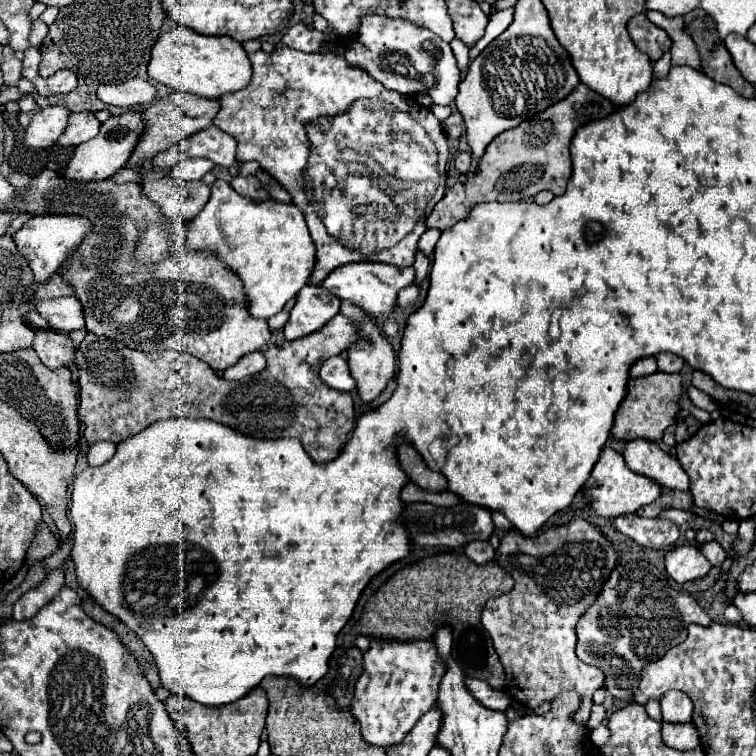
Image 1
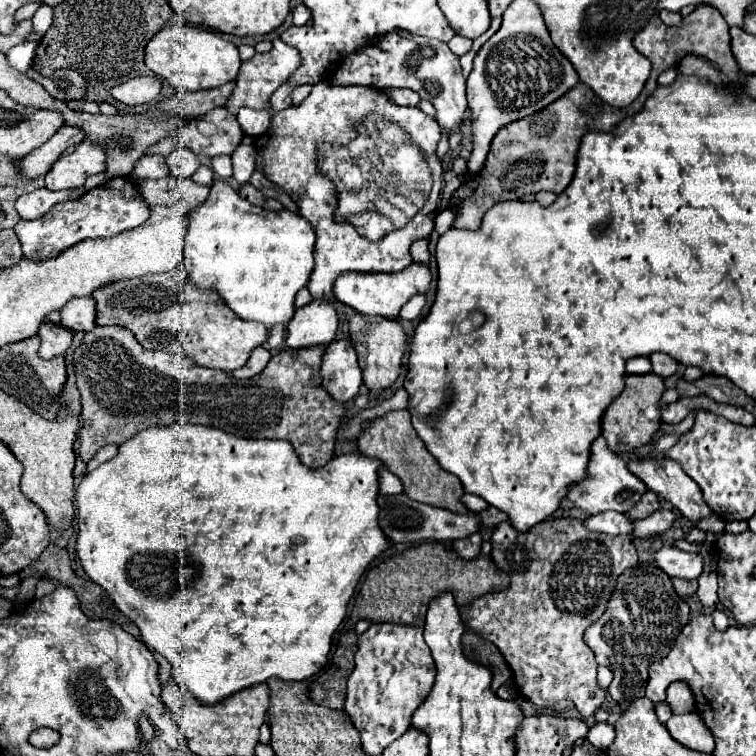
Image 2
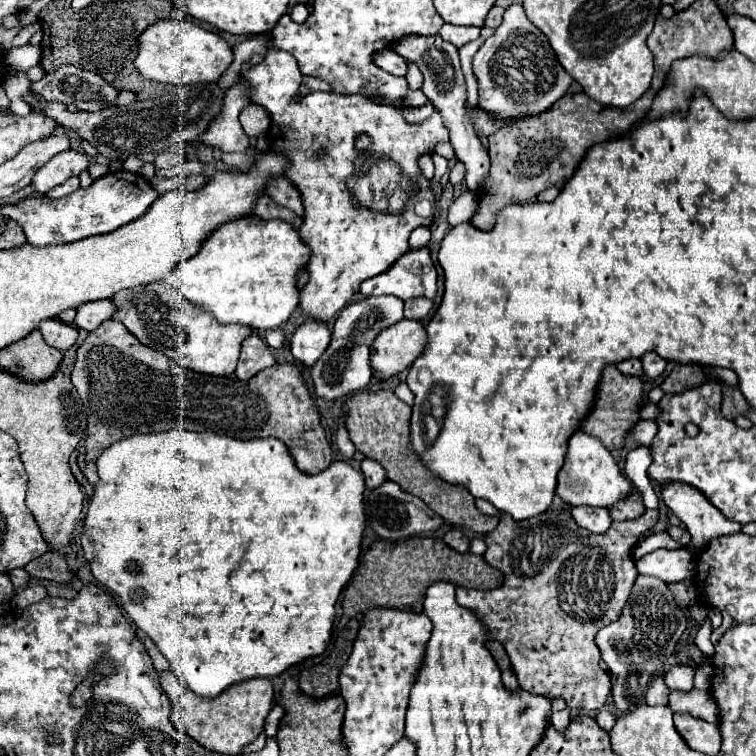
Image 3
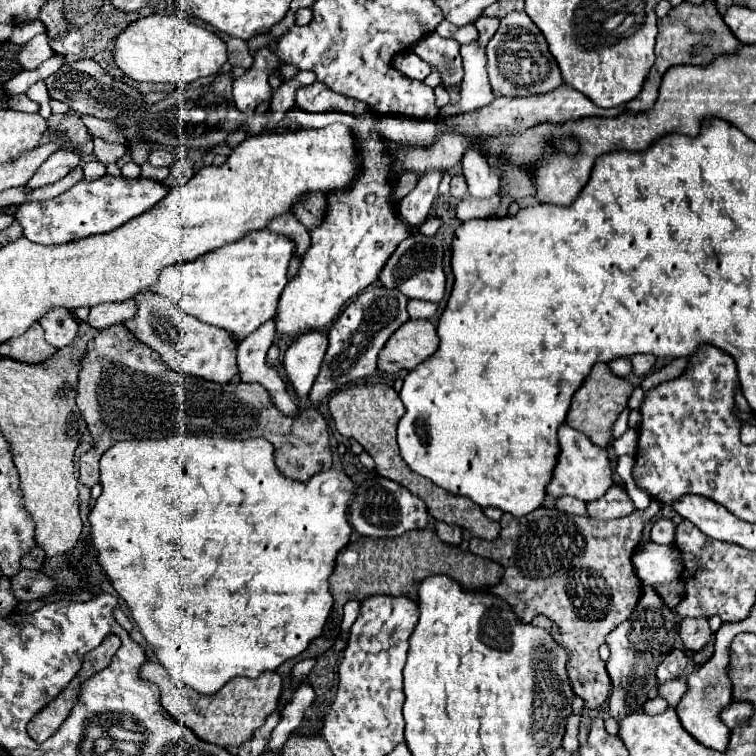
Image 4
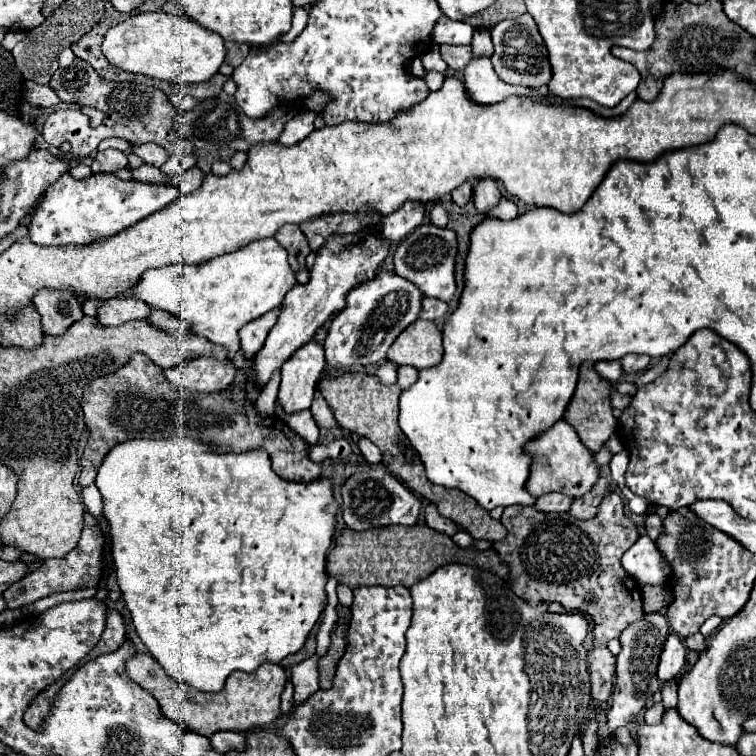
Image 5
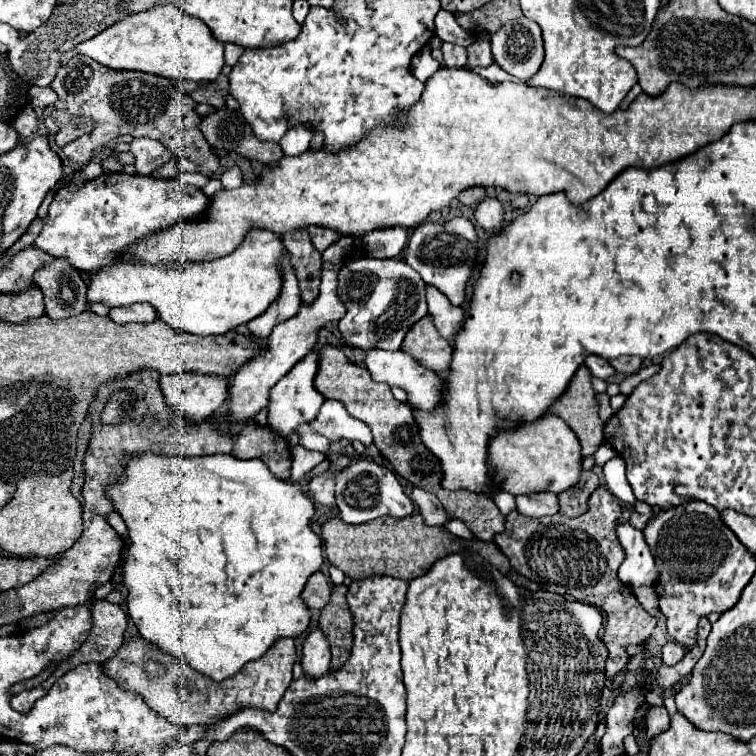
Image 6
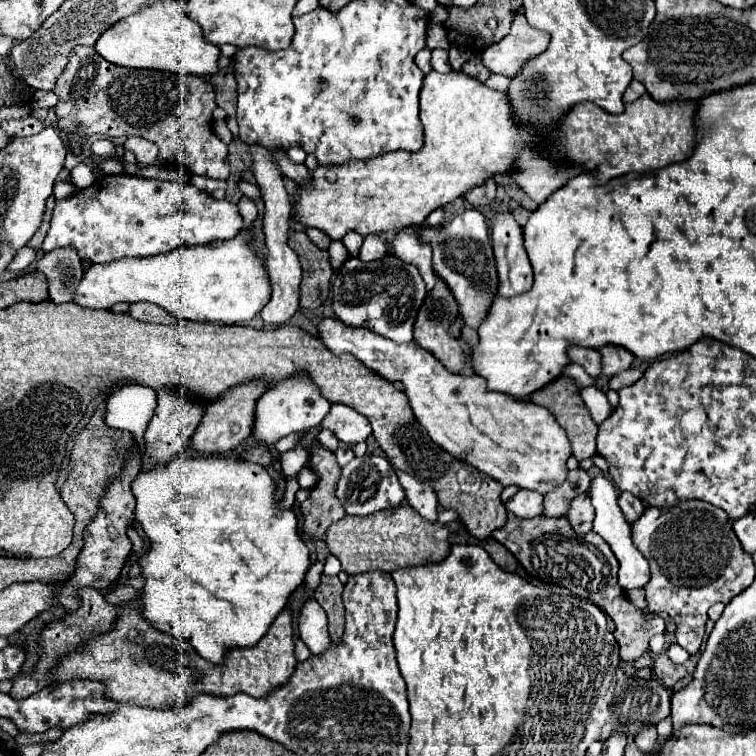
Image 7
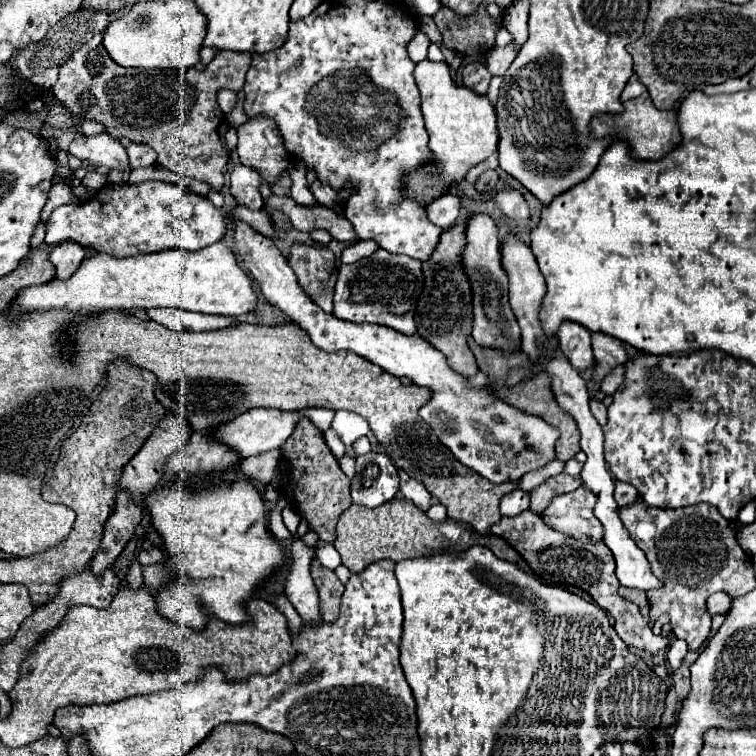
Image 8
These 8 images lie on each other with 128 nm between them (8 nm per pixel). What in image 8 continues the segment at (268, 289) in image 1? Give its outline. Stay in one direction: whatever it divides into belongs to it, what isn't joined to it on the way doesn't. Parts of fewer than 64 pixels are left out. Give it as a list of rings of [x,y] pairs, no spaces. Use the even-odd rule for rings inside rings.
[[[244,164],[234,166],[230,176],[230,192],[234,200],[238,200],[238,204],[248,206],[252,210],[260,210],[262,208],[262,196],[258,190],[260,184],[262,178],[254,168],[248,168]],[[216,242],[196,252],[182,248],[162,250],[156,254],[140,254],[130,258],[114,258],[110,254],[94,254],[86,258],[76,274],[62,282],[52,280],[50,284],[24,288],[10,306],[10,314],[62,308],[68,312],[104,312],[118,310],[128,312],[132,308],[166,308],[176,306],[186,312],[218,314],[218,316],[242,316],[256,310],[258,294],[252,286],[250,276],[238,266],[234,252],[224,244]]]

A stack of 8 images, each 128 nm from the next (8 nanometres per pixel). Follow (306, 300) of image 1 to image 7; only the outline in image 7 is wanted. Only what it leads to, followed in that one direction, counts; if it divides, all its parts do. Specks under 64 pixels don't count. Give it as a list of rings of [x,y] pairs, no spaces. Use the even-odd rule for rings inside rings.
[[[298,372],[294,378],[286,378],[286,382],[278,382],[278,386],[272,386],[262,394],[256,406],[254,438],[264,444],[276,444],[280,438],[292,432],[320,426],[328,410],[330,410],[330,402],[322,398],[320,390],[314,386],[314,382],[310,382],[310,376],[306,372]]]

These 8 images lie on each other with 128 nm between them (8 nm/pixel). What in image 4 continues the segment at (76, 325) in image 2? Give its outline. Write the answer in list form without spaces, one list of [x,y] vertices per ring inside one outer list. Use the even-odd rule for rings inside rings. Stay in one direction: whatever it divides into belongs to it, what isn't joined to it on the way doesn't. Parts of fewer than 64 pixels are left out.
[[[132,298],[124,302],[114,302],[114,304],[98,304],[90,308],[88,324],[96,330],[102,330],[112,324],[122,324],[134,314],[136,314],[136,302]]]

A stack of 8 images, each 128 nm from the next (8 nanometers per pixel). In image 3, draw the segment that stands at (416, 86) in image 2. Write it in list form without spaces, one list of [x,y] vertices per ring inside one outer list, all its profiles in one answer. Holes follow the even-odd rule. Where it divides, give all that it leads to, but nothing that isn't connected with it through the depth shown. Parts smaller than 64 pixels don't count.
[[[406,36],[400,38],[400,42],[394,42],[382,52],[374,54],[374,64],[378,64],[382,70],[394,76],[406,76],[404,68],[398,68],[394,52],[404,58],[404,62],[414,62],[422,76],[422,92],[426,94],[428,102],[434,104],[434,108],[442,114],[446,130],[450,130],[450,142],[454,146],[456,158],[466,166],[466,186],[470,192],[476,192],[478,186],[482,184],[482,178],[486,178],[490,170],[490,160],[488,160],[488,150],[482,146],[478,140],[474,126],[470,122],[470,116],[466,112],[466,86],[464,86],[464,76],[460,70],[460,60],[458,60],[458,48],[454,48],[450,42],[442,40],[440,36]]]

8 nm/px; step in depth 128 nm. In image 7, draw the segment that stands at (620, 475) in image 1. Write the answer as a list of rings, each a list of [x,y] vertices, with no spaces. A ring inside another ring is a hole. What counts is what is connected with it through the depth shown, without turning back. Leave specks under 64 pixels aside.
[[[324,318],[318,324],[318,334],[320,340],[334,352],[334,354],[344,354],[350,352],[354,354],[364,366],[386,378],[388,382],[402,382],[404,392],[408,394],[408,400],[412,404],[416,420],[426,428],[428,436],[442,446],[446,452],[450,452],[454,458],[478,468],[480,472],[488,474],[502,486],[518,486],[526,490],[536,490],[540,494],[548,494],[556,486],[560,486],[566,480],[566,462],[572,456],[572,446],[562,430],[558,426],[556,418],[542,406],[536,406],[532,402],[520,402],[514,400],[506,394],[490,392],[486,390],[486,380],[480,376],[472,374],[452,374],[448,372],[430,352],[420,350],[414,342],[408,344],[396,344],[388,338],[382,338],[378,334],[372,334],[366,328],[352,328],[342,324],[340,320],[334,318]]]

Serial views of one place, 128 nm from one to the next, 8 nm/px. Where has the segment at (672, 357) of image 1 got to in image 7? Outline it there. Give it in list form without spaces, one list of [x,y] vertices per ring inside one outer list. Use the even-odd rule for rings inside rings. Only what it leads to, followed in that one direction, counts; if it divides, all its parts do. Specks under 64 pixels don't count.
[[[602,346],[602,372],[606,376],[614,376],[622,370],[628,370],[632,366],[634,356],[628,350],[622,350],[620,346]]]

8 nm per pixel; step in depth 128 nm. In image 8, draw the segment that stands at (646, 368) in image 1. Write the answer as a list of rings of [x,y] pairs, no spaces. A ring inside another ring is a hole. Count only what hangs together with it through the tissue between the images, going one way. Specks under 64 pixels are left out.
[[[564,322],[558,330],[558,346],[574,366],[574,370],[584,372],[594,366],[594,352],[590,346],[590,332],[574,322]]]

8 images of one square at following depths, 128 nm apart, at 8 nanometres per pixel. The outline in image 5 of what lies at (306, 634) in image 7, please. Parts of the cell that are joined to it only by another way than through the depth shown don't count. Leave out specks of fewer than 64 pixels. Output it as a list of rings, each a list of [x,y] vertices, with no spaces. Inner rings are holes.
[[[312,656],[296,666],[292,666],[292,684],[294,684],[294,706],[302,704],[318,690],[318,656]]]

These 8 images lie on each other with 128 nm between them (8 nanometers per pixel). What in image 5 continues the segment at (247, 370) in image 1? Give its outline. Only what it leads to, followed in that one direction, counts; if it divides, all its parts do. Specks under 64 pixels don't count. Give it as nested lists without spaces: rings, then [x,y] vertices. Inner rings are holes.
[[[276,308],[276,310],[270,310],[268,314],[252,320],[250,324],[246,324],[246,326],[240,330],[240,340],[242,340],[240,350],[242,350],[242,354],[244,354],[248,360],[252,360],[252,358],[258,354],[258,350],[264,346],[270,328],[276,324],[278,314],[280,314],[278,308]],[[276,400],[276,410],[274,410],[296,434],[300,434],[310,446],[318,444],[318,426],[314,422],[314,416],[308,412],[308,410],[300,410],[298,414],[282,414],[282,406],[278,406],[278,400]]]

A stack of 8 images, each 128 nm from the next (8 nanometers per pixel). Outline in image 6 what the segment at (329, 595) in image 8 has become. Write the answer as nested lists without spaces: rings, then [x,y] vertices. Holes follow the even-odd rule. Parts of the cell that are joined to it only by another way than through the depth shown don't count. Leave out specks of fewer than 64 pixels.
[[[334,586],[330,604],[320,612],[320,630],[332,650],[330,670],[342,668],[352,650],[352,614],[346,604],[346,586]]]

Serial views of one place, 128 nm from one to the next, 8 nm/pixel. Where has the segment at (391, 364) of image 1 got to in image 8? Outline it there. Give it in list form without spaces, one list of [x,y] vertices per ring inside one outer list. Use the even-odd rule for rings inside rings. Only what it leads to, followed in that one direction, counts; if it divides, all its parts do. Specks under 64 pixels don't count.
[[[462,220],[458,226],[452,226],[450,230],[446,230],[442,234],[440,244],[436,246],[432,258],[422,264],[424,290],[418,298],[416,328],[418,328],[418,334],[426,342],[430,342],[436,350],[440,350],[446,356],[448,366],[454,372],[470,378],[478,372],[478,364],[476,364],[472,350],[466,344],[466,336],[468,336],[468,332],[472,332],[472,296],[470,296],[472,290],[470,290],[468,278],[462,272],[462,264],[460,264],[460,252],[466,242],[464,230],[466,230],[466,220]]]

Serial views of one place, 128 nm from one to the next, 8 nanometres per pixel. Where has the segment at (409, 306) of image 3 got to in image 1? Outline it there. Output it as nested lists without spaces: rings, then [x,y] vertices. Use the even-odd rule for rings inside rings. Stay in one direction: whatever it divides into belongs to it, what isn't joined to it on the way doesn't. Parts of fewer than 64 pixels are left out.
[[[406,286],[406,290],[398,292],[398,306],[406,308],[410,304],[414,304],[418,298],[418,286]]]

